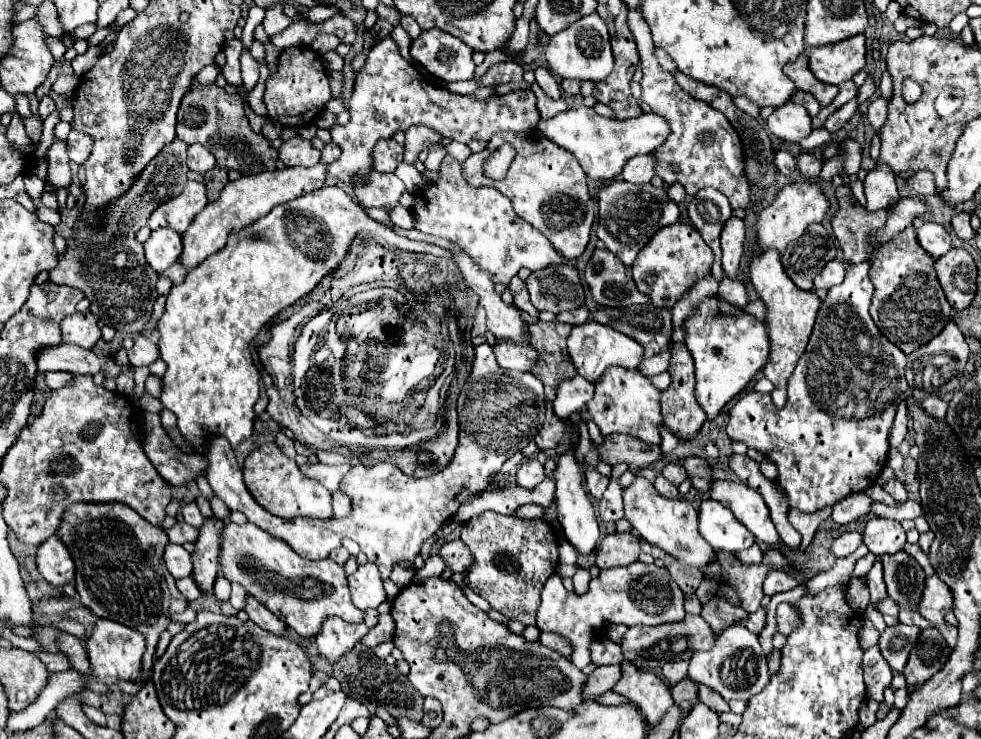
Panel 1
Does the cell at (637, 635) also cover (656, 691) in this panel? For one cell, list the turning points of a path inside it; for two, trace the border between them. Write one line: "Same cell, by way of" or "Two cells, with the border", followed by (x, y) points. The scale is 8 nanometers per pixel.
Two cells, with the border (623, 661), (631, 662), (636, 668), (639, 668), (640, 670), (660, 674)

